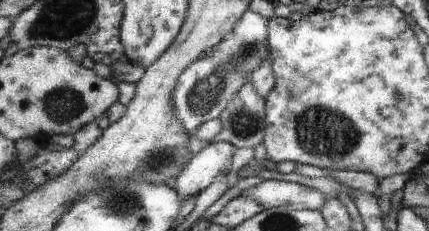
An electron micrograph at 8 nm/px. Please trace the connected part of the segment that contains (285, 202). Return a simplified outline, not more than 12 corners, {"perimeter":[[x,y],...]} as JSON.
{"perimeter":[[264,181],[244,190],[266,210],[322,211],[325,194],[293,182]]}

